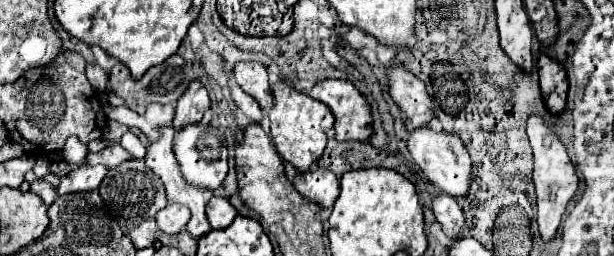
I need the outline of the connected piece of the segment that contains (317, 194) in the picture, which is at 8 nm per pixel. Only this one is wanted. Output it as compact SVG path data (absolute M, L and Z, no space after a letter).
M312 168L308 172L296 174L294 188L300 192L302 198L316 202L322 210L332 210L340 190L338 190L338 178L330 170Z

